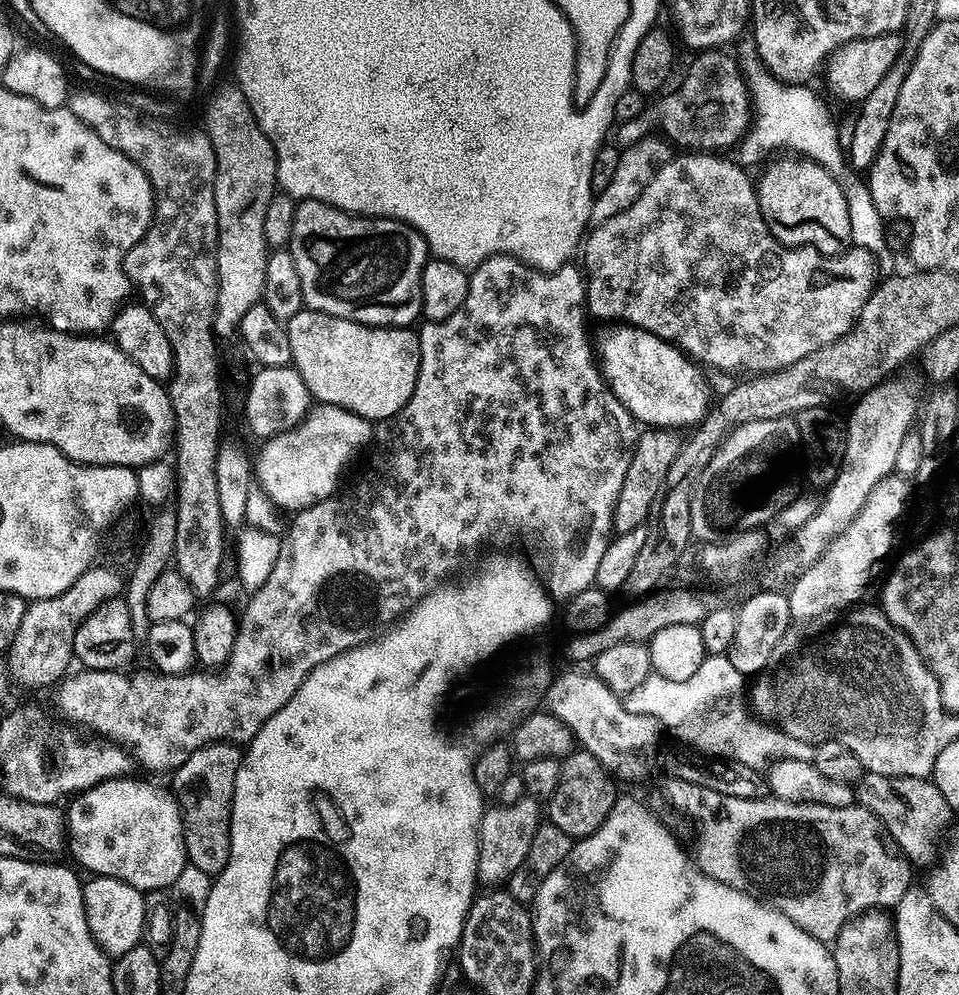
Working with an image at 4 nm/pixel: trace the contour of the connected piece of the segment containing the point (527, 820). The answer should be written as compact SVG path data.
M525 798L513 804L497 803L496 808L489 807L480 820L478 838L478 866L476 874L479 883L484 886L500 886L508 881L510 874L522 866L522 858L534 842L534 834L542 823L542 808L537 801Z

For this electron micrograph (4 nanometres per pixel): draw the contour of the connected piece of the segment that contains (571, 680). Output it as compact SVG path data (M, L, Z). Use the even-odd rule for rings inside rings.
M572 671L576 672L564 672L552 685L547 685L547 711L558 717L572 731L577 745L583 751L594 754L594 758L598 758L613 777L621 781L642 779L648 767L651 764L653 767L658 752L656 739L662 735L660 725L649 716L630 714L618 693L610 690L610 686L591 671Z

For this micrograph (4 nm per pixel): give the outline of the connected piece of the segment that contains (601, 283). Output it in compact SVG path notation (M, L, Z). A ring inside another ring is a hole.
M720 154L673 155L672 159L663 161L660 167L656 169L654 178L650 178L650 186L646 186L646 190L642 190L642 194L638 194L638 202L634 202L634 206L622 210L622 214L614 214L614 218L606 218L606 222L595 225L595 227L583 237L582 256L584 252L584 264L582 263L582 271L586 277L586 308L591 315L593 312L600 320L616 320L612 322L619 322L624 326L641 328L647 332L652 332L660 340L667 340L669 344L675 344L681 352L687 354L691 359L699 362L701 365L707 366L707 364L709 364L710 367L721 368L724 372L744 372L740 374L769 374L771 372L778 372L783 368L790 367L794 362L798 362L802 358L814 354L819 348L825 348L828 345L835 343L836 340L840 340L851 330L852 325L856 322L856 317L860 315L862 306L868 301L868 298L878 282L876 259L865 249L855 248L853 246L841 252L839 256L827 256L826 254L819 252L817 248L783 244L783 242L781 242L766 226L764 215L760 209L760 203L756 197L756 184L754 183L753 177L751 180L751 178L747 176L749 173L745 171L735 159L730 158L730 160L723 160L723 158L725 157Z

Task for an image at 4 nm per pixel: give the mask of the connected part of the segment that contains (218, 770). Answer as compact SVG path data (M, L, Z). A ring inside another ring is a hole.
M215 742L194 750L180 768L171 773L171 791L180 806L180 817L184 827L184 855L187 863L204 871L211 878L220 875L220 871L230 862L230 822L232 821L232 799L234 798L234 778L238 774L241 749L231 742Z

